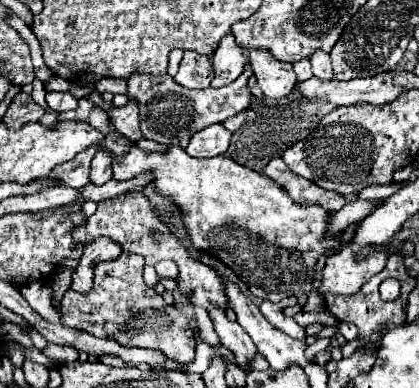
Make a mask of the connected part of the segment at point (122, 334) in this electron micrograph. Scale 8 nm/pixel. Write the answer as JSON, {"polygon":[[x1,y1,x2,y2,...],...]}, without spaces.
{"polygon":[[120,254,120,258,110,262,98,262,94,268,94,288,90,294,78,294,78,292,66,292,62,300,62,322,66,326,90,332,92,336,100,338,116,338,122,346,140,346,140,348,152,348,162,350,168,358,176,358,182,364,190,364,194,360,194,330,188,324,188,318,178,312,174,306,168,306,160,294,156,294,152,288,148,288,142,280,142,268,144,258,136,254]]}

